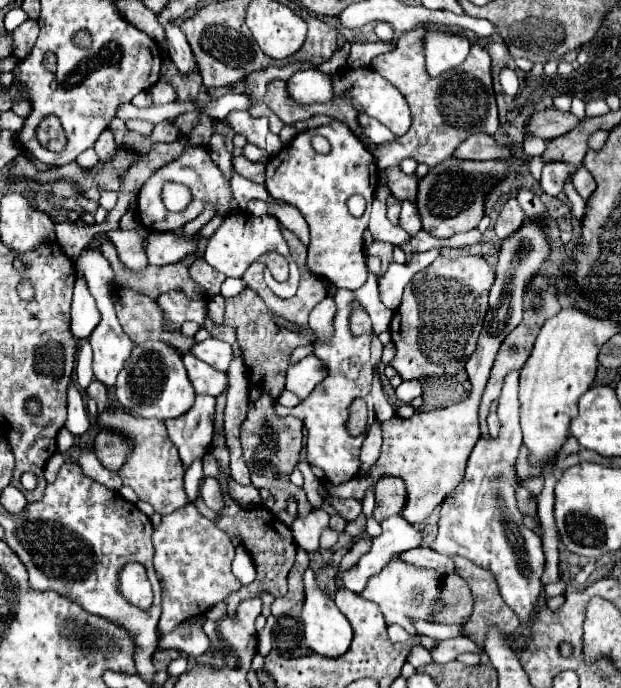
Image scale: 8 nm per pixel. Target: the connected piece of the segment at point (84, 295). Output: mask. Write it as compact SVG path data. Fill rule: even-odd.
M77 278L73 288L73 304L71 304L71 332L85 340L93 328L99 324L101 316L95 306L95 298L89 294L85 278Z

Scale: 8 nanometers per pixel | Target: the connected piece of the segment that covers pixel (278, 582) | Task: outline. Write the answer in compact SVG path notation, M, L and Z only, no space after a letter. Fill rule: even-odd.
M227 494L225 496L225 508L221 510L221 520L217 522L217 526L227 532L231 538L239 538L241 544L245 546L245 550L249 552L253 566L257 568L257 578L243 586L239 592L233 592L233 596L229 596L227 602L227 616L233 616L233 612L237 612L239 604L243 600L249 600L253 596L261 596L263 592L273 594L275 598L285 596L287 592L287 574L295 562L295 554L297 554L297 544L295 538L291 534L291 528L287 524L283 524L269 508L265 506L257 506L257 508L241 508L241 504L233 504L233 498Z

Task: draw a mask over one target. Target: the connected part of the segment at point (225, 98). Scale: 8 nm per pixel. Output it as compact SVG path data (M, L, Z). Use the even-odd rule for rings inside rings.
M227 92L227 94L223 94L221 98L217 98L213 102L207 102L207 104L197 102L197 108L207 110L217 120L223 120L223 118L227 118L227 114L231 114L235 110L247 110L249 104L253 104L251 96L237 94L237 92Z

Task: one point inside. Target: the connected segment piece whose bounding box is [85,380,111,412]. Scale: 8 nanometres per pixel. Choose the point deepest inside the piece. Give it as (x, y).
(96, 390)

